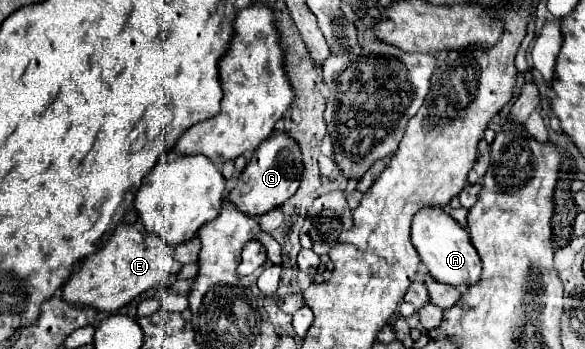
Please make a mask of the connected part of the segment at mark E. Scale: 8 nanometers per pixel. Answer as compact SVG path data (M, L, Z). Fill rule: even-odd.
M120 223L108 243L80 263L80 269L64 285L62 299L76 307L92 307L96 311L114 313L146 289L164 286L170 277L172 263L172 247L160 243L156 235L146 235L144 239L144 227L140 227L140 223Z

